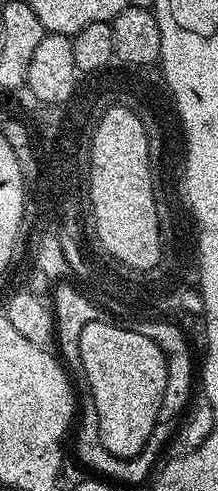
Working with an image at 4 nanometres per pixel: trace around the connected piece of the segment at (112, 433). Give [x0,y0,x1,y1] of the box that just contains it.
[79,318,167,460]

